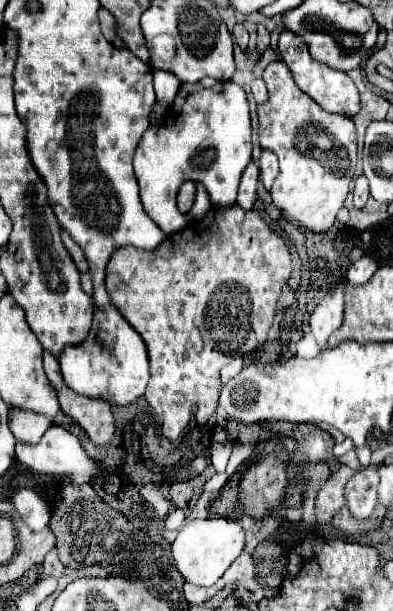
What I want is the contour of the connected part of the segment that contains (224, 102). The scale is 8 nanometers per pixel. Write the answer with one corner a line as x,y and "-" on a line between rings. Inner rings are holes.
218,81
214,87
202,87
200,83
180,85
162,125
148,127
134,153
140,199
146,213
166,235
184,227
184,215
176,213
176,197
184,181
202,183
216,207
236,203
242,171
252,159
250,137
250,111
242,87
232,81

